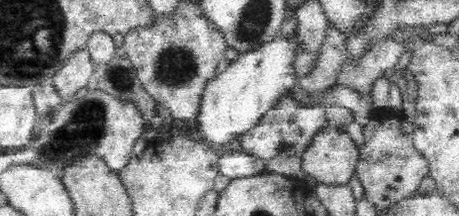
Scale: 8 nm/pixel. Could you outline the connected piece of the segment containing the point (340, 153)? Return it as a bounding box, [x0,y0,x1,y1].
[302,120,360,183]

